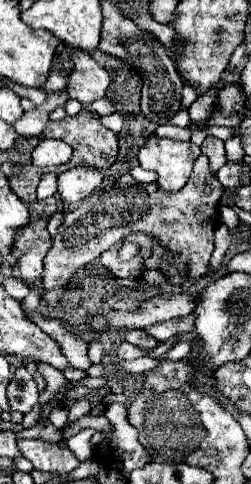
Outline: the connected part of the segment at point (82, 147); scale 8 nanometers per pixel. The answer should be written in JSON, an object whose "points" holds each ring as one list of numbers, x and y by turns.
{"points":[[82,108,76,116,66,116,60,122,52,122,50,120,50,130,48,130,50,138,62,140,66,144,72,146,72,160,70,160,70,168,76,166,88,166,88,168,98,168,98,170,106,170,114,164,116,156,118,156,118,136,104,128,100,122,100,116,92,110]]}

